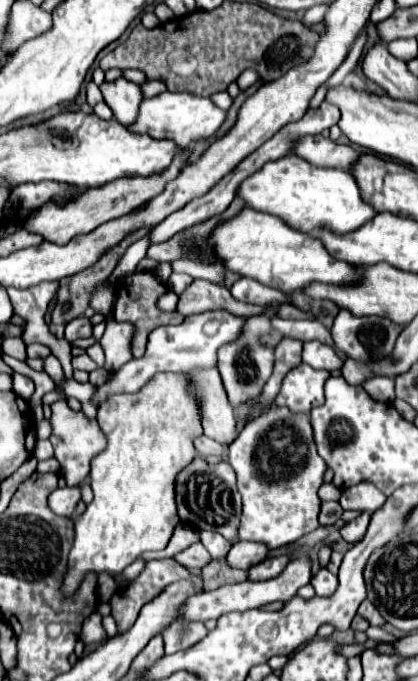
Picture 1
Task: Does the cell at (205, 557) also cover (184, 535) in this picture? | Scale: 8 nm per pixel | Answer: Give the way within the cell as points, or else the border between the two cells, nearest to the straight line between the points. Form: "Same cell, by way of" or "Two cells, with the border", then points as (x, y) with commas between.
Two cells, with the border (174, 557), (174, 555), (179, 554), (179, 552), (182, 552), (183, 550), (186, 550), (190, 545), (196, 544), (197, 542), (201, 541)

